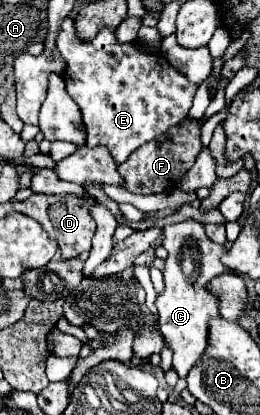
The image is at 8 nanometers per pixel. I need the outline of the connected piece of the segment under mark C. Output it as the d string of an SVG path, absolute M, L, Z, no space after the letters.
M188 220L182 224L172 224L164 228L164 244L168 250L166 268L164 268L164 294L158 296L158 330L172 350L172 370L180 378L186 378L192 364L202 356L204 348L208 346L208 320L218 316L218 300L206 292L208 280L226 272L224 264L220 262L222 254L226 252L224 246L214 244L206 234L204 226L196 220Z

